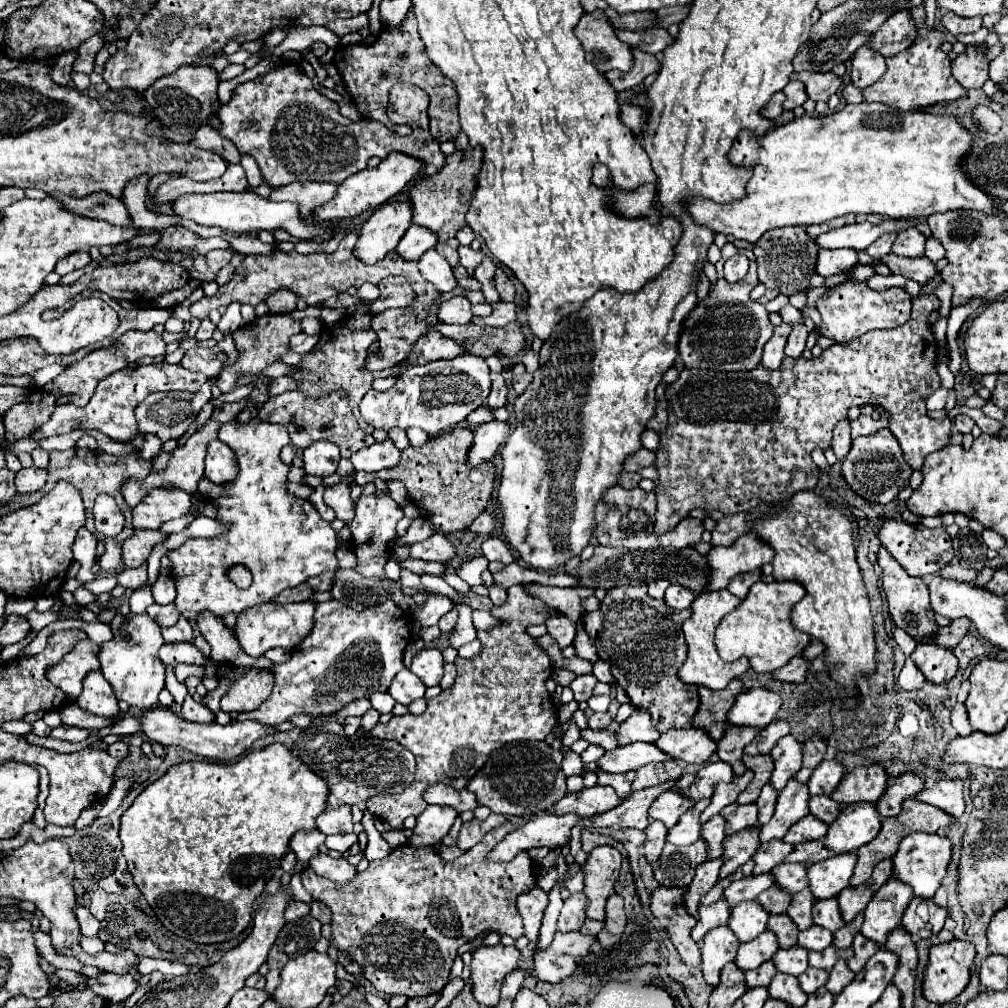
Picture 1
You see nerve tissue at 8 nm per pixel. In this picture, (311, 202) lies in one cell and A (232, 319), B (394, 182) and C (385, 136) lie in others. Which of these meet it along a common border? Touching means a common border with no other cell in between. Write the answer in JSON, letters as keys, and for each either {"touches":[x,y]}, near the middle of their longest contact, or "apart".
{"A":"apart","B":{"touches":[326,202]},"C":{"touches":[306,180]}}

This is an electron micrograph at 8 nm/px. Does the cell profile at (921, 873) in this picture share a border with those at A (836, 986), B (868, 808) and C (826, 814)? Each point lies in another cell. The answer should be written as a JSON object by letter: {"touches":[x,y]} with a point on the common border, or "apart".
{"A":"apart","B":"apart","C":"apart"}

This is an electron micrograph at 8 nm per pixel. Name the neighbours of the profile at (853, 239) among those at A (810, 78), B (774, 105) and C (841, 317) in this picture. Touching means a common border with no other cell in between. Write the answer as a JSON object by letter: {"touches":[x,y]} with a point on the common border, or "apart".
{"A":"apart","B":"apart","C":"apart"}

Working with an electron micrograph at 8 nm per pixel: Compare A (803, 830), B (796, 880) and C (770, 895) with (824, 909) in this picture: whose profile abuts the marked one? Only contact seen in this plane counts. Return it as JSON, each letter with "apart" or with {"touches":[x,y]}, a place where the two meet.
{"A":"apart","B":"apart","C":"apart"}

